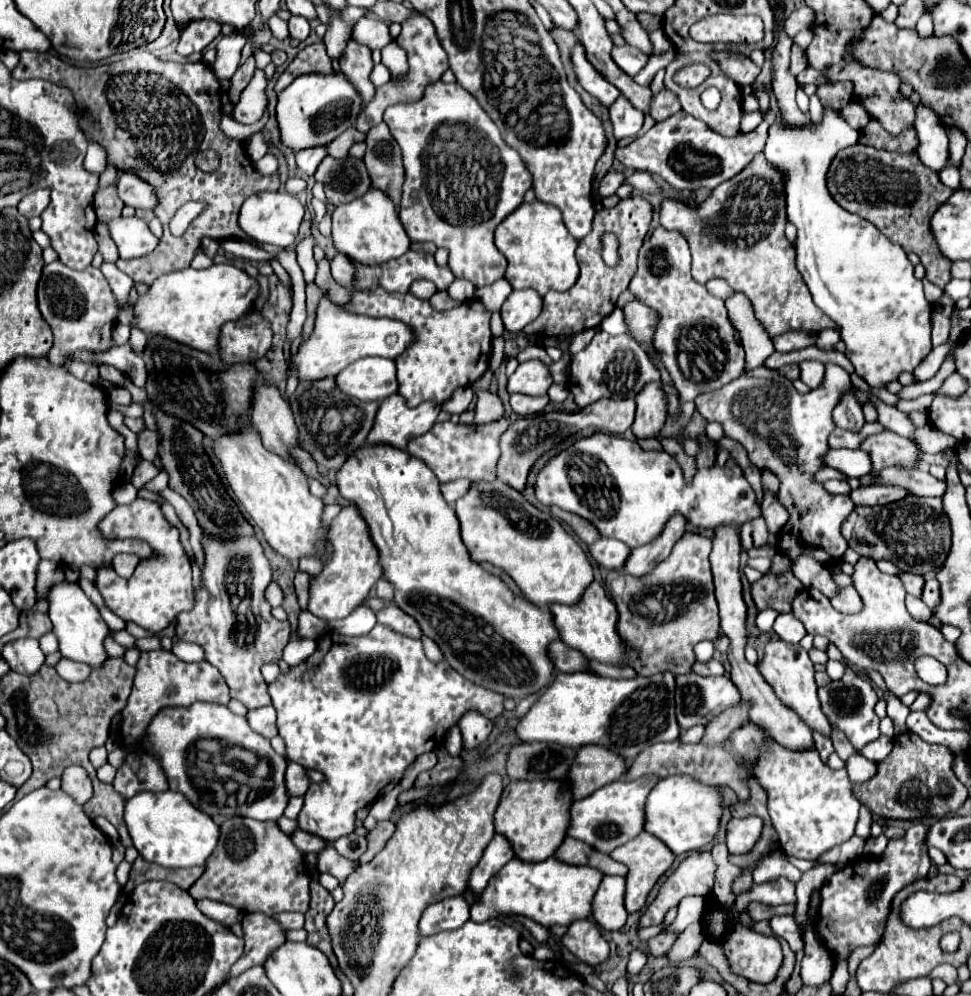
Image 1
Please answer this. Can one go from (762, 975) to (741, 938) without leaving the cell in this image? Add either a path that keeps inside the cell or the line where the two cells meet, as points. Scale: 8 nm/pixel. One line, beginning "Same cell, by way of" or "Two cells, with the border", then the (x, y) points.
Same cell, by way of (757, 955)

